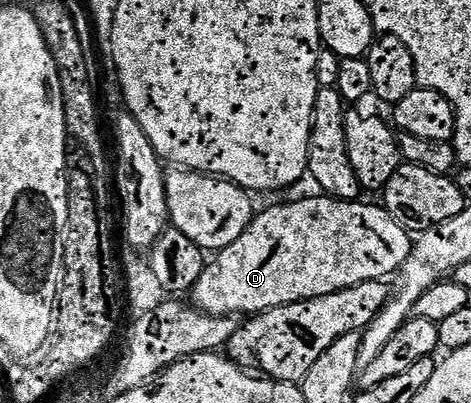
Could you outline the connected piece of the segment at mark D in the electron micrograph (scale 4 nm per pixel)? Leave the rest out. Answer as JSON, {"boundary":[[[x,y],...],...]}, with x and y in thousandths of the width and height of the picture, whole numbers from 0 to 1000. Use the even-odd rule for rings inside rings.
{"boundary":[[[645,489],[614,509],[577,509],[563,529],[546,526],[527,571],[488,613],[465,620],[435,655],[429,692],[408,717],[406,754],[456,787],[501,787],[561,777],[626,747],[656,747],[726,722],[779,697],[811,697],[847,680],[879,605],[866,571],[851,563],[822,519],[773,509],[762,499],[718,499],[711,489]]]}

